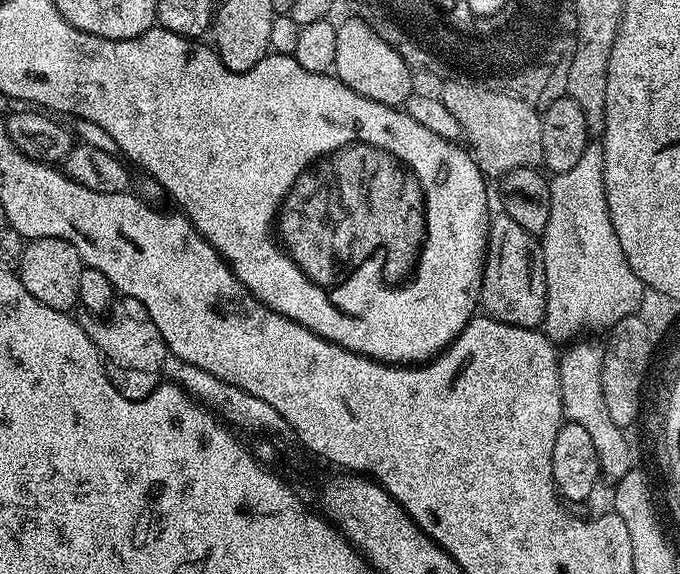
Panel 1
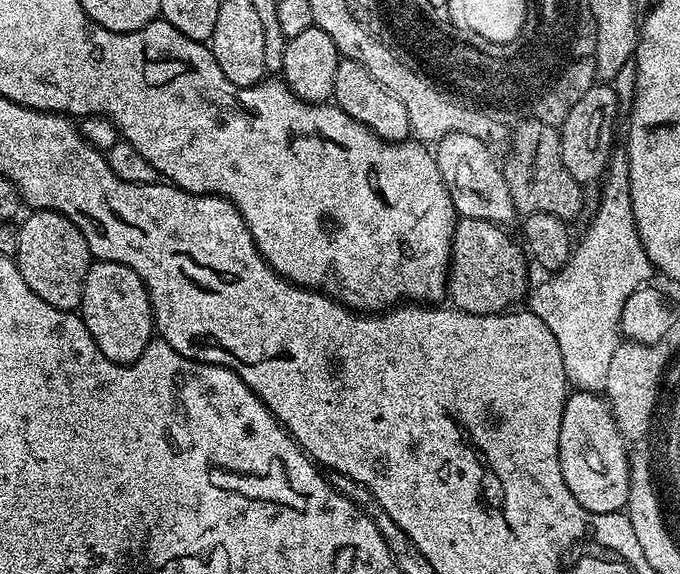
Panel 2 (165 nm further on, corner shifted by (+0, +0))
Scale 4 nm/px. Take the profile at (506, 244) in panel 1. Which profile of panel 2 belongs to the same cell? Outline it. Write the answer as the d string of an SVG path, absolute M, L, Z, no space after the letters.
M459 217L456 229L452 235L452 258L448 265L447 299L451 307L457 312L474 314L475 316L499 316L509 310L515 309L516 304L525 299L529 291L528 264L529 257L519 243L516 244L507 236L505 229L499 224L491 224L482 218Z

